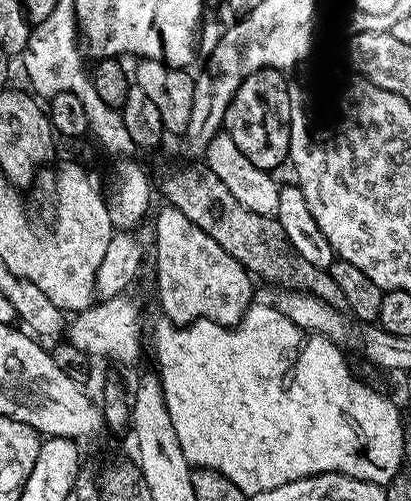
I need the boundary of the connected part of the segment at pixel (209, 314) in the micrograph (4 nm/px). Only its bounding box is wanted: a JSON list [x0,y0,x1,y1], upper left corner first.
[157,205,254,327]

